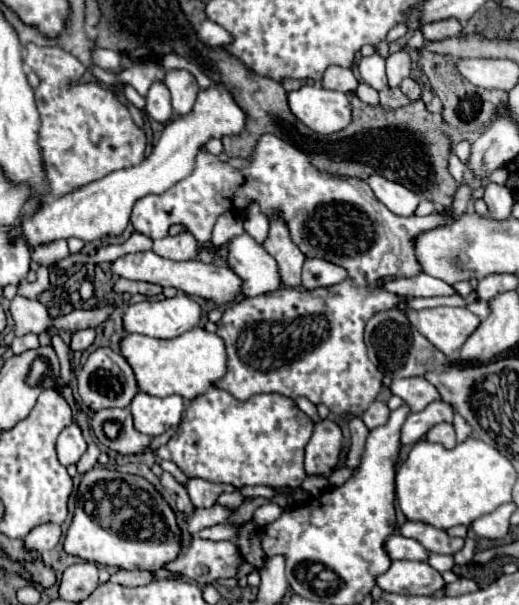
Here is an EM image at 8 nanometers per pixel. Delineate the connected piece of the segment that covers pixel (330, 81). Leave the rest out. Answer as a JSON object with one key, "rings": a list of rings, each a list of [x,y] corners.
{"rings":[[[328,67],[322,79],[322,85],[326,89],[336,89],[336,91],[344,91],[344,93],[354,93],[358,87],[358,79],[354,75],[352,69],[344,69],[344,67]]]}

